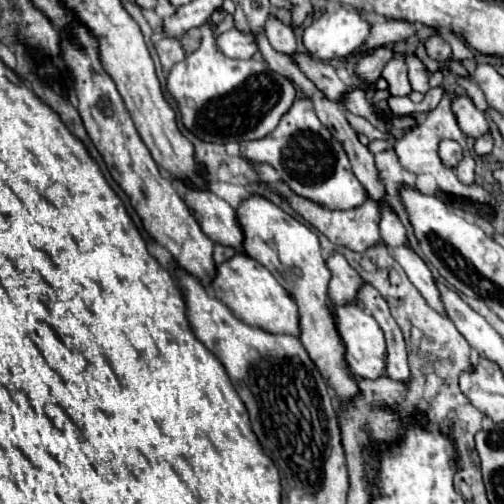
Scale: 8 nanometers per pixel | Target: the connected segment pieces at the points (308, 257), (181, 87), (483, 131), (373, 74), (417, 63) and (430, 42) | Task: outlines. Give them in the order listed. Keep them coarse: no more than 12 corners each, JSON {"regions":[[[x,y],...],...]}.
{"regions":[[[259,195],[239,203],[245,253],[297,301],[299,339],[341,403],[345,363],[319,237]],[[211,21],[167,89],[203,141],[269,135],[295,85],[229,59]],[[467,95],[453,99],[461,131],[479,139],[491,131]],[[379,47],[361,55],[357,75],[367,87],[375,87],[391,47]],[[415,55],[407,57],[409,83],[429,91],[427,67]],[[439,35],[425,41],[435,61],[451,59],[451,47]]]}

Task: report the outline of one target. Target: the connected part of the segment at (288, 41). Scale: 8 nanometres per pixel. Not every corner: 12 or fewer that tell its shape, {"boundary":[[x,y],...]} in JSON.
{"boundary":[[269,15],[265,33],[269,43],[285,53],[297,51],[293,29]]}

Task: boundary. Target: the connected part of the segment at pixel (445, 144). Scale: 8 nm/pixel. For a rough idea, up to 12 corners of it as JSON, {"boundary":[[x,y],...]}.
{"boundary":[[441,141],[439,155],[445,165],[455,167],[463,159],[457,141]]}

